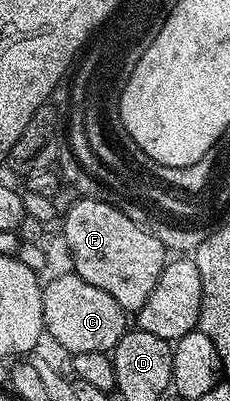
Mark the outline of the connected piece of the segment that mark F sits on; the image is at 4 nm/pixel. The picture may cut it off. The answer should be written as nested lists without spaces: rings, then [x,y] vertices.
[[[81,196],[62,215],[64,222],[64,242],[68,245],[68,254],[72,257],[71,269],[82,280],[94,284],[94,288],[102,288],[102,292],[110,292],[114,300],[126,312],[135,312],[146,304],[150,292],[154,292],[154,284],[158,284],[158,276],[166,265],[166,249],[156,239],[151,229],[140,227],[130,220],[123,209],[111,206],[100,198]]]

